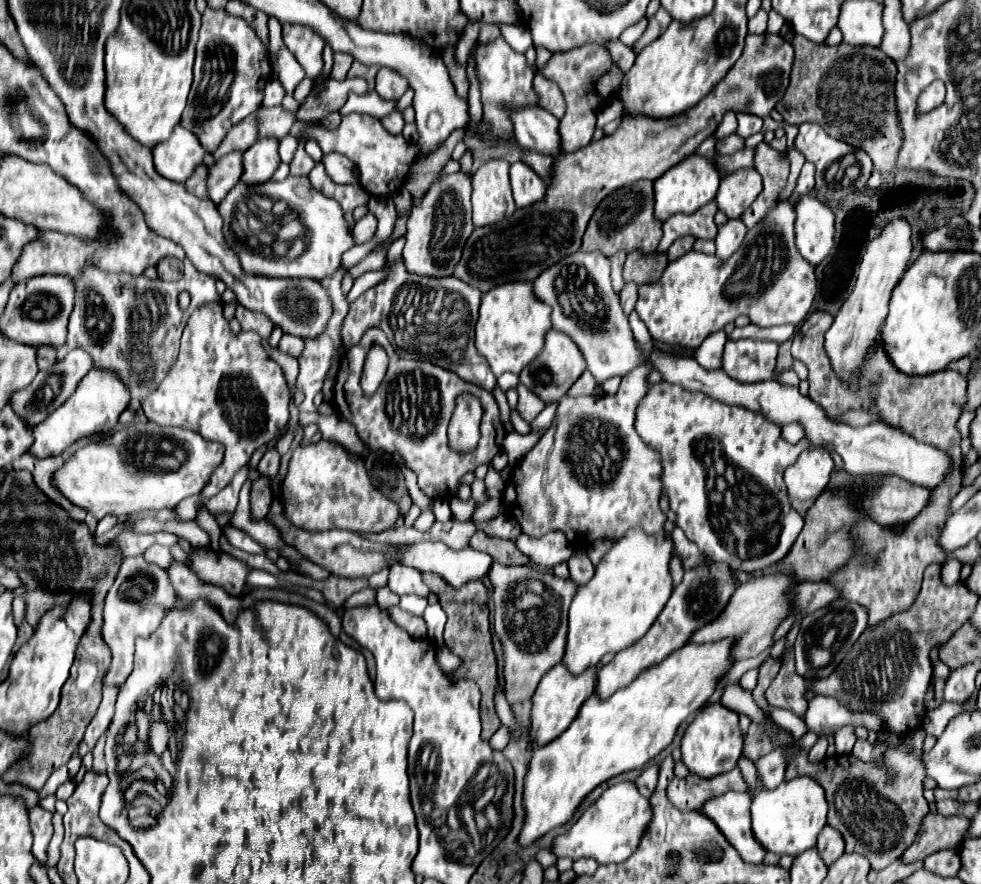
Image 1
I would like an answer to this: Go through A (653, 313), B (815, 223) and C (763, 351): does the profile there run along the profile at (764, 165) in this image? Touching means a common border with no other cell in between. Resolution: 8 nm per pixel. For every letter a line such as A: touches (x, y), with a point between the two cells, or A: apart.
A: touches (764, 214)
B: apart
C: apart

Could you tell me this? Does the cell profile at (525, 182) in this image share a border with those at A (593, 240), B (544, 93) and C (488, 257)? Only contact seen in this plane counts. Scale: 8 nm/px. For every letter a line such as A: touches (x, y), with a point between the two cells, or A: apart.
A: apart
B: apart
C: touches (535, 203)

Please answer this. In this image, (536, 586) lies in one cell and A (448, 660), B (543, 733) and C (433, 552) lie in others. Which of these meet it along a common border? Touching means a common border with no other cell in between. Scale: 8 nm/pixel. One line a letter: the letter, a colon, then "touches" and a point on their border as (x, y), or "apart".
A: apart
B: touches (543, 677)
C: touches (490, 571)

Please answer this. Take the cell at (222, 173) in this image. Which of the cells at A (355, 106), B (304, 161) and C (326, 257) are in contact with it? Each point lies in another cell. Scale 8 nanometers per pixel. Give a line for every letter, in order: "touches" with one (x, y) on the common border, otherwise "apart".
A: apart
B: apart
C: touches (227, 193)

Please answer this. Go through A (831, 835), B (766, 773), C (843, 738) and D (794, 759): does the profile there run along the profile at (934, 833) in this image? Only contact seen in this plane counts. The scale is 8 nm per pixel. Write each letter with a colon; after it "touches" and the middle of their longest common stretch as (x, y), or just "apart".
A: apart
B: apart
C: apart
D: touches (915, 835)

